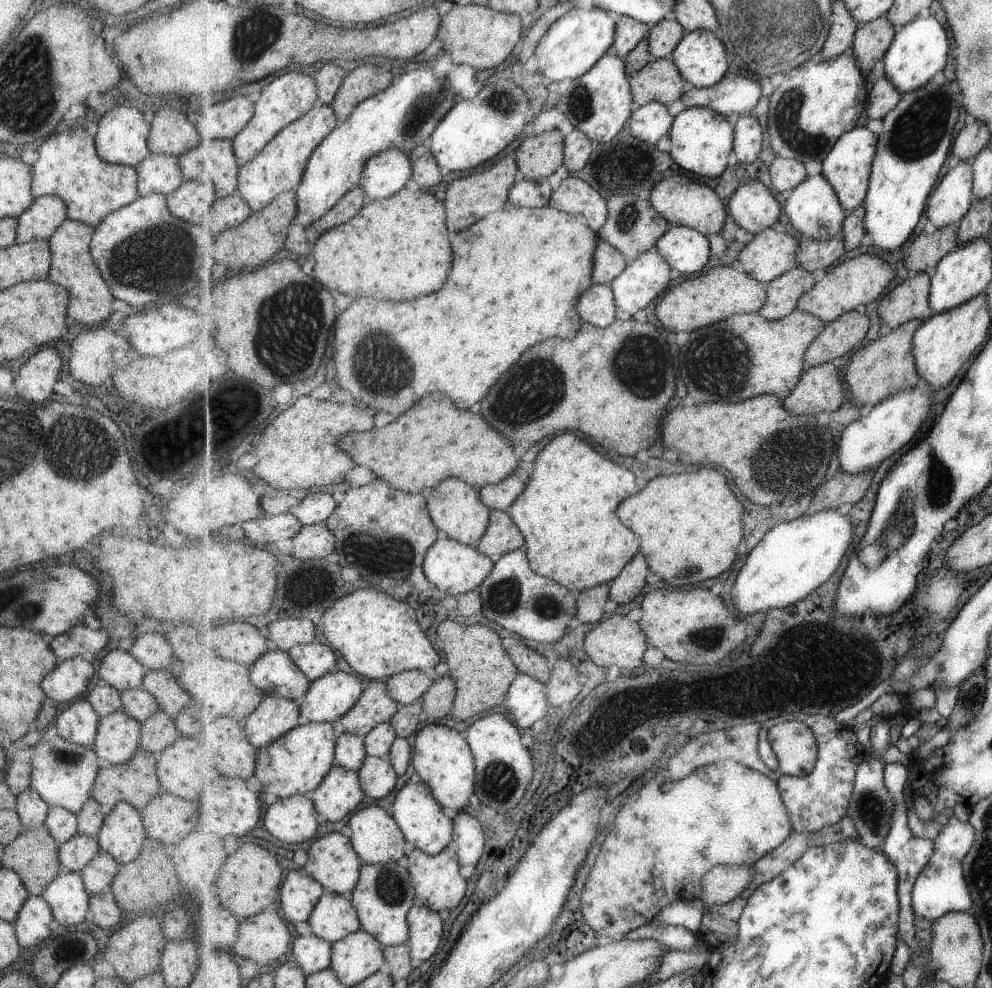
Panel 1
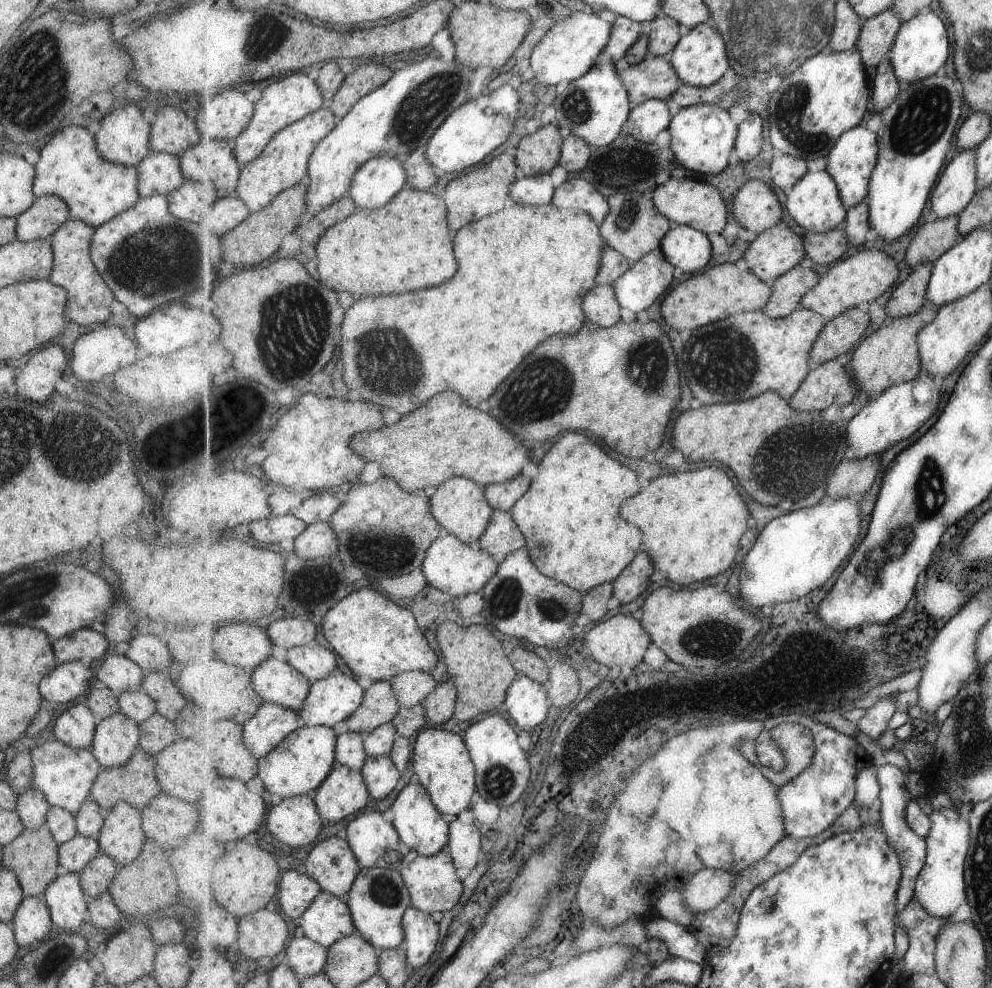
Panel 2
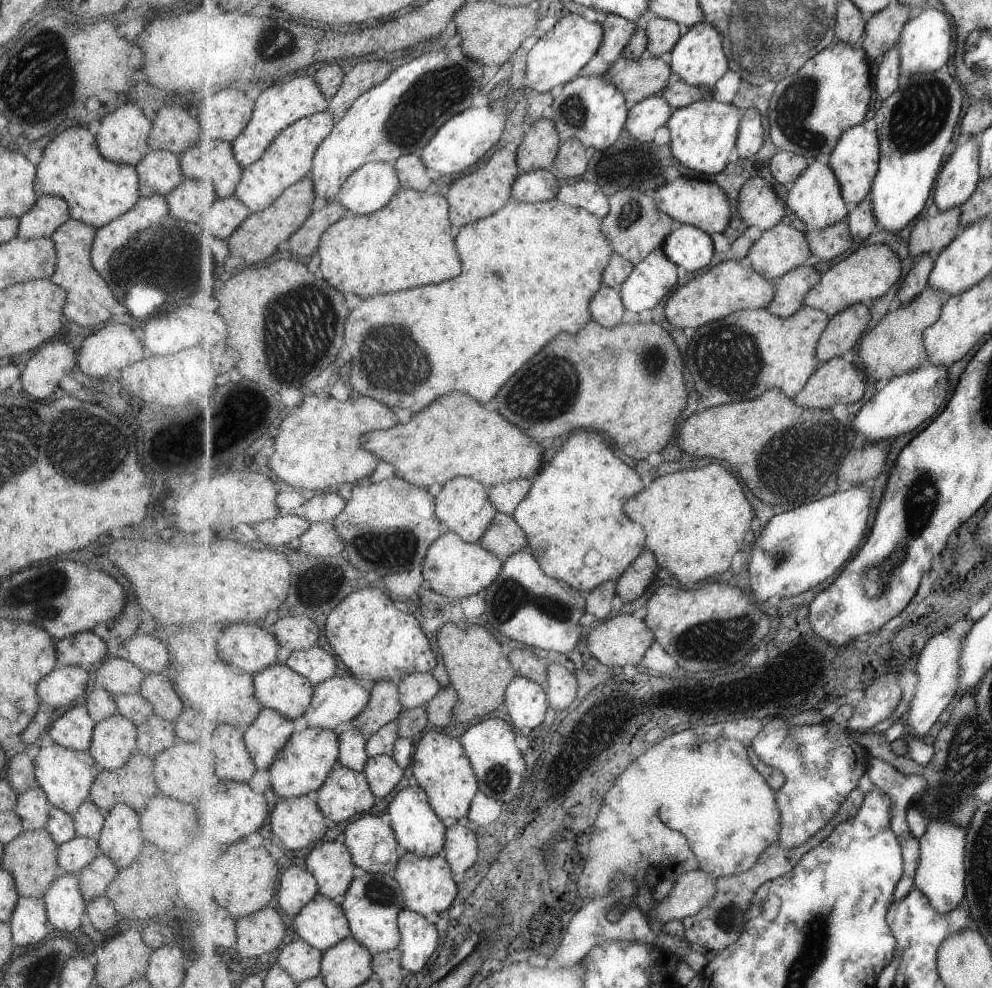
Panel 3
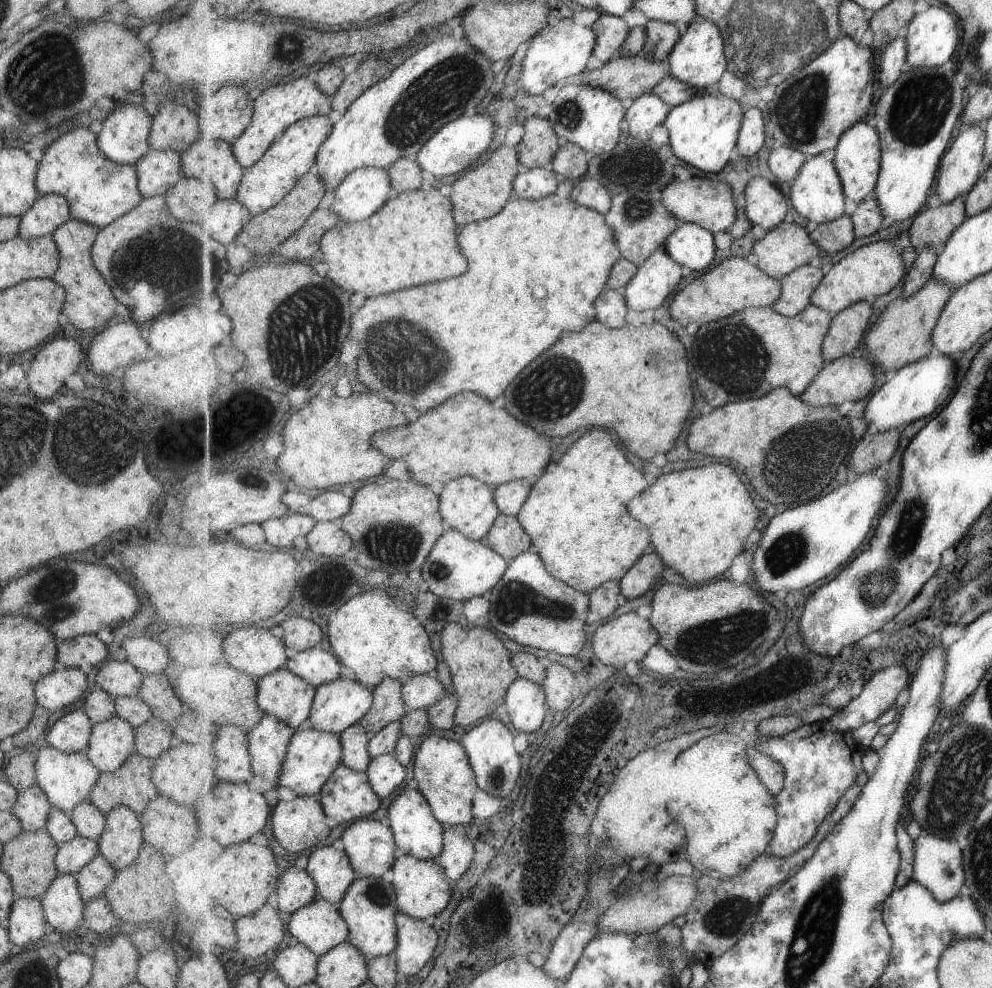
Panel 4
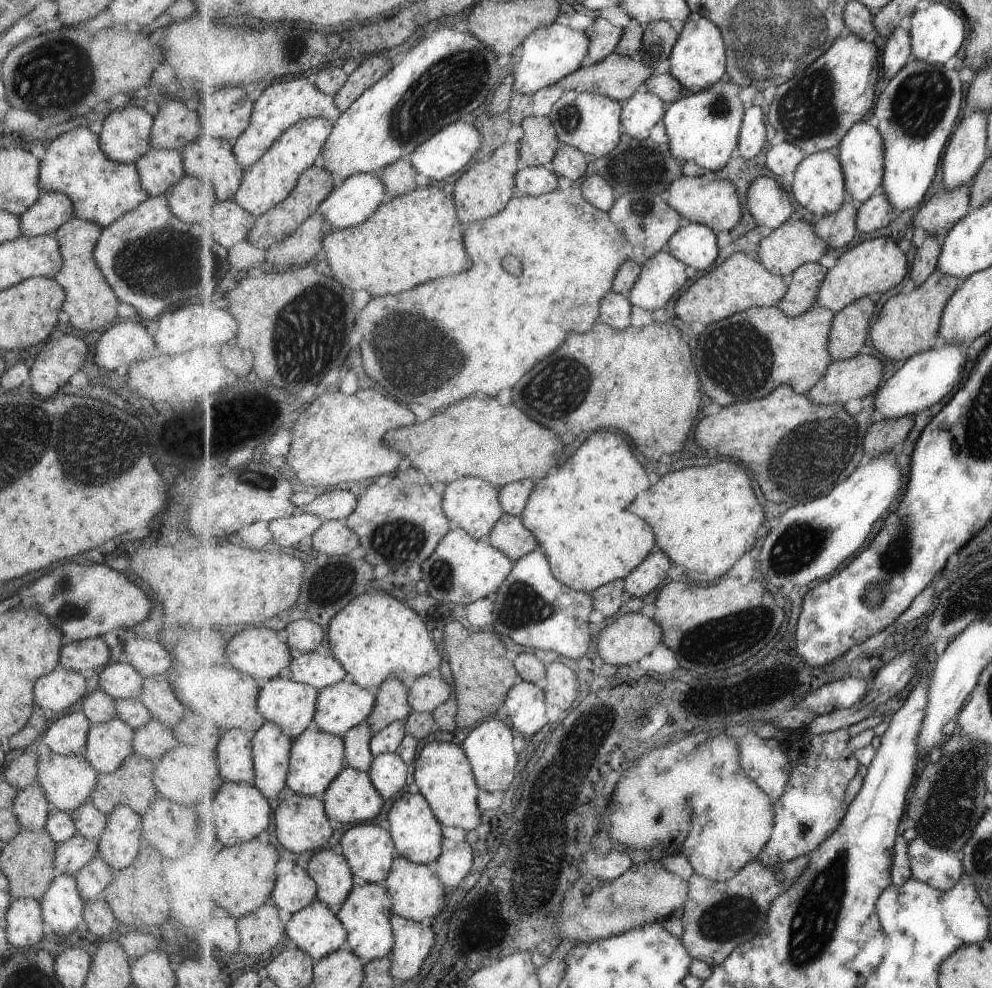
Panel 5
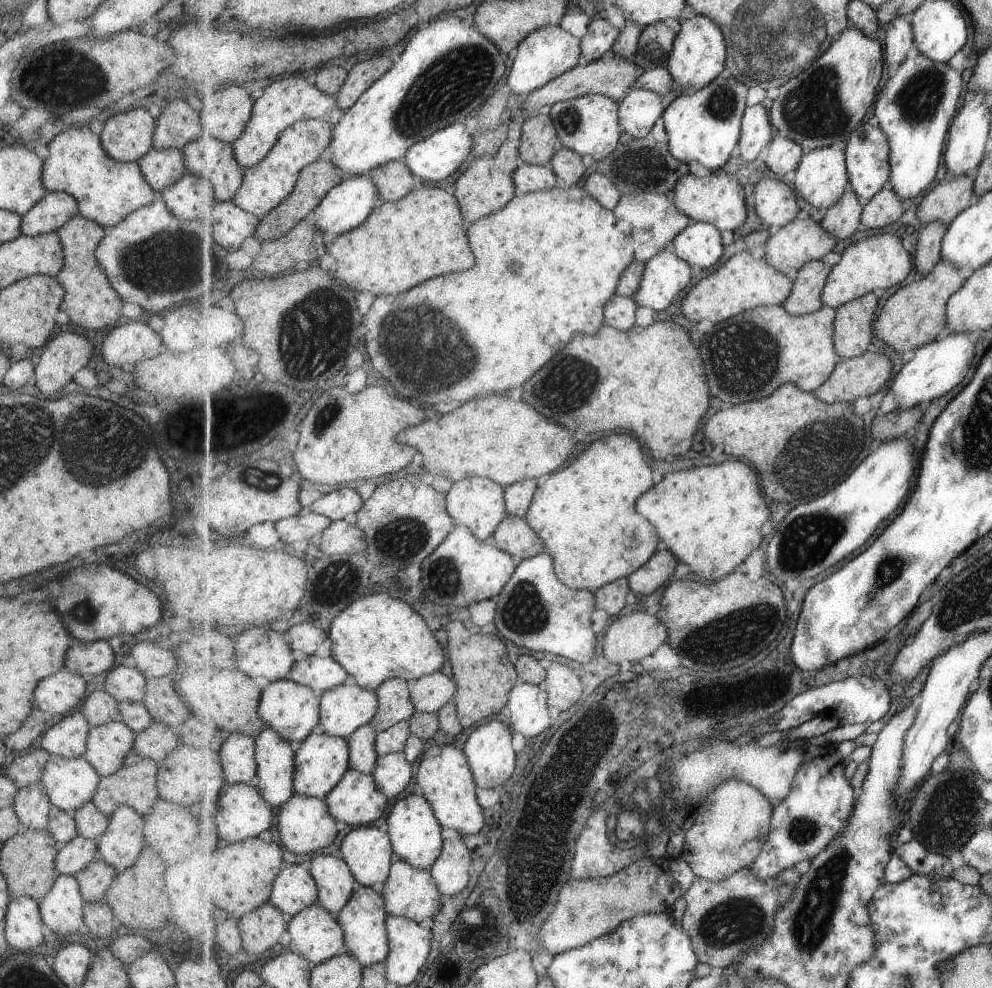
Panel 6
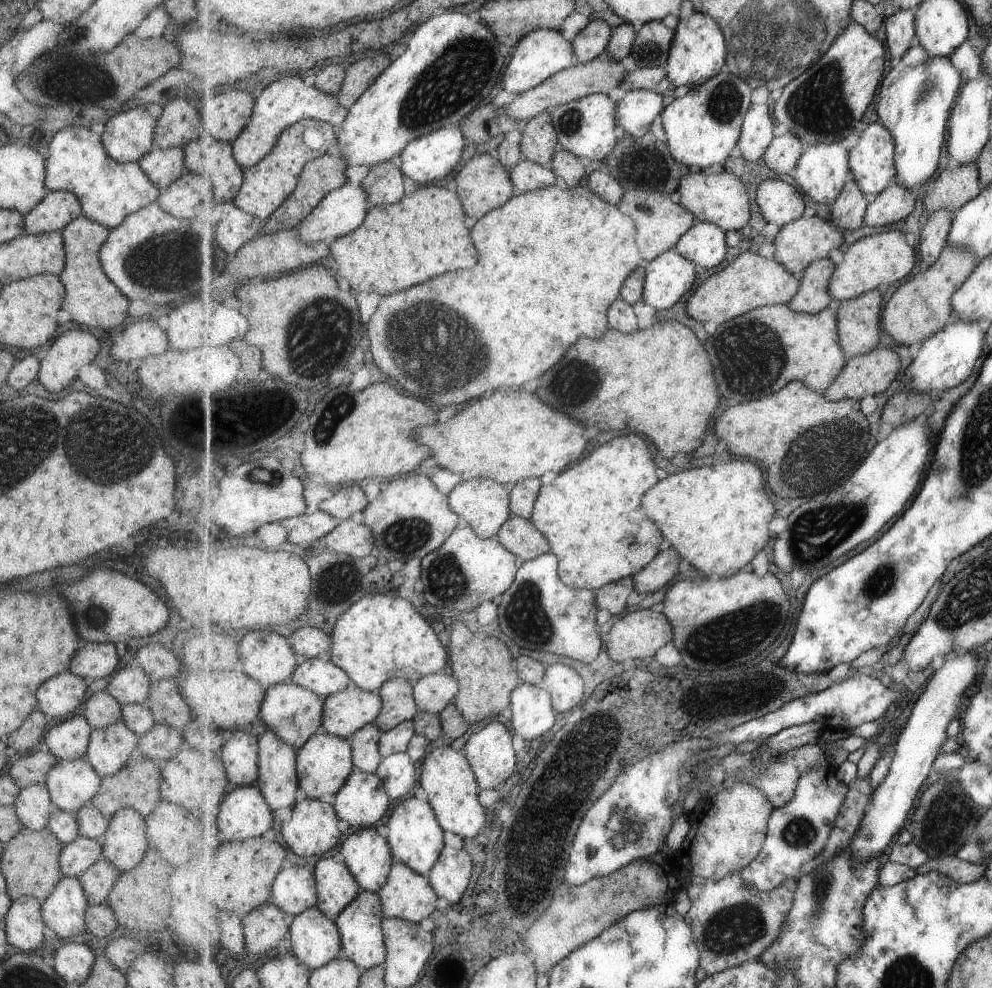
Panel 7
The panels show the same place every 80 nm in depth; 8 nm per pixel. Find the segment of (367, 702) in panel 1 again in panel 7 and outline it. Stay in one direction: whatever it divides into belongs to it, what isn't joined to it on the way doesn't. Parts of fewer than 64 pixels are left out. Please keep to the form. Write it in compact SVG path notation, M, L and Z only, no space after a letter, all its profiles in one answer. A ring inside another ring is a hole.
M397 678L383 684L377 691L383 700L383 710L374 724L387 733L407 720L413 720L420 712L415 699L413 682Z

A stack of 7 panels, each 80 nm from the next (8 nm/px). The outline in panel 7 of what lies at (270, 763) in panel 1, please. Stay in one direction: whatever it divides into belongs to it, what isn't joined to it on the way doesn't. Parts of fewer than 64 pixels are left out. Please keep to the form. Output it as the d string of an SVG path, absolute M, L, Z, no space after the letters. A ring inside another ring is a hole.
M328 733L317 734L298 751L298 776L302 796L311 799L330 798L337 795L353 774L353 750L351 739L343 739Z

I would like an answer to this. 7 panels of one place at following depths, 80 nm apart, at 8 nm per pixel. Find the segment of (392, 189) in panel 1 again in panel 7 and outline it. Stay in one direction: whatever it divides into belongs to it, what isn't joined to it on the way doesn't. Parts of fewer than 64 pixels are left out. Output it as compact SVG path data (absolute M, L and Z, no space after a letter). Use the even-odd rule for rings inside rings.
M347 183L331 192L322 201L322 204L319 204L319 207L315 208L306 220L303 220L303 223L298 227L301 240L303 240L303 244L311 246L317 242L330 243L335 239L343 238L343 236L358 230L373 208L373 204L369 202L369 194L365 192L362 184L355 186L355 184Z

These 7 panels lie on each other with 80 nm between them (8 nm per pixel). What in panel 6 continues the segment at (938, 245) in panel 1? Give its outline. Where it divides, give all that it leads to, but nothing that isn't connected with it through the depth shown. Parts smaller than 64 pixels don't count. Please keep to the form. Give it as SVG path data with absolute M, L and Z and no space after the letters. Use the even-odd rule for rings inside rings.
M975 173L952 176L947 174L943 181L923 198L918 209L919 220L923 224L943 222L947 227L951 222L976 201Z

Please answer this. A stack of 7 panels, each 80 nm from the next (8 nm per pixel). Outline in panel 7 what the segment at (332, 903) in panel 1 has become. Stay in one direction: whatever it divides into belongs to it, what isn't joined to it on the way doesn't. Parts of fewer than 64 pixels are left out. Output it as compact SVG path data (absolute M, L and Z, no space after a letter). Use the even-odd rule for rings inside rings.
M313 907L291 924L292 955L315 971L336 959L346 959L341 933L334 919Z

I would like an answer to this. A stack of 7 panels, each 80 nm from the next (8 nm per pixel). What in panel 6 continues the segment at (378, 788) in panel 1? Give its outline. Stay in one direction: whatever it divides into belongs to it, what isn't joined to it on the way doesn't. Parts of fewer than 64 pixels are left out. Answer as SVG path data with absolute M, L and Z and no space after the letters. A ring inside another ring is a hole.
M400 751L379 756L373 776L378 781L379 789L386 794L387 798L393 799L413 782L415 770L407 760L406 753Z

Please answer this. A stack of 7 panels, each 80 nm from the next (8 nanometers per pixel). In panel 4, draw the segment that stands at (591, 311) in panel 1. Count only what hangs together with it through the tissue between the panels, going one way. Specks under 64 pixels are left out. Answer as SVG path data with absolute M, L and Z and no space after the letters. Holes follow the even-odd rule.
M607 288L599 295L595 306L597 320L609 328L620 329L627 325L625 318L630 308L621 290Z

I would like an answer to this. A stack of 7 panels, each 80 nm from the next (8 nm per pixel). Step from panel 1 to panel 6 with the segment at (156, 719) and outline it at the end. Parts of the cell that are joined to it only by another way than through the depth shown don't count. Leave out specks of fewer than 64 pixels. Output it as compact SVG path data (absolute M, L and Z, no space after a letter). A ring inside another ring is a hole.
M153 721L145 730L135 733L132 753L159 764L180 744L181 739L175 735L173 730L161 722Z

